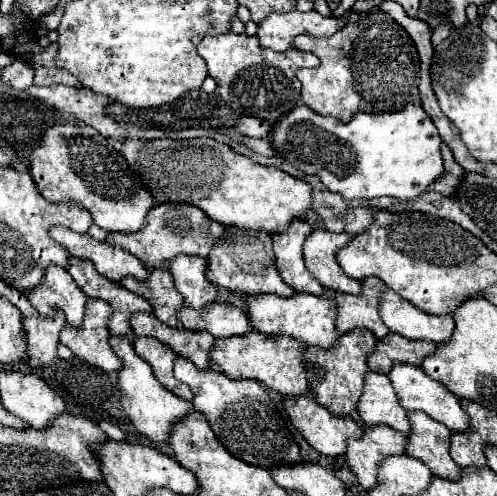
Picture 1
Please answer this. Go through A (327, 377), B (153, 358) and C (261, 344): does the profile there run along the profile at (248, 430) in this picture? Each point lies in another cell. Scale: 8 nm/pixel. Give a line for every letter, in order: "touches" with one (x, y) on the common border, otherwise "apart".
A: apart
B: touches (181, 381)
C: touches (238, 378)

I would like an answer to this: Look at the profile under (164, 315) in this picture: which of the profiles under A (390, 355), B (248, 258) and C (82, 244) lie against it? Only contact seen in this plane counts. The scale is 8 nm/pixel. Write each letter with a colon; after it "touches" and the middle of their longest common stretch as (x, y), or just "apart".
A: apart
B: apart
C: touches (135, 277)

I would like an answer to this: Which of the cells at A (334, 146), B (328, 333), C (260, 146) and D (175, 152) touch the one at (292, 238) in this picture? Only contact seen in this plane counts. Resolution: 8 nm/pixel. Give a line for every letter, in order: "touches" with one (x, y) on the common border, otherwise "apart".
A: apart
B: touches (308, 293)
C: apart
D: touches (288, 226)

